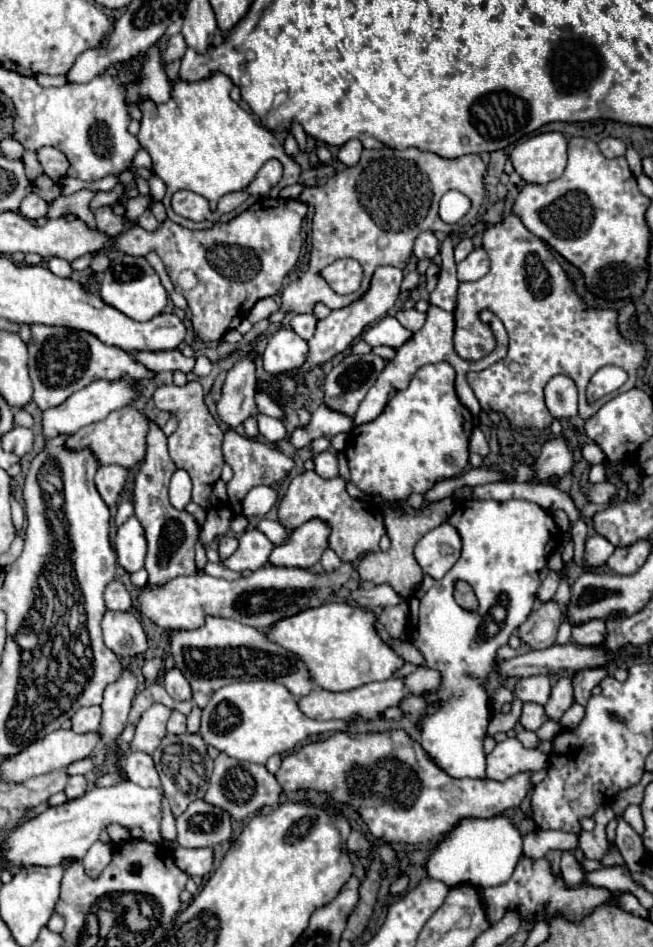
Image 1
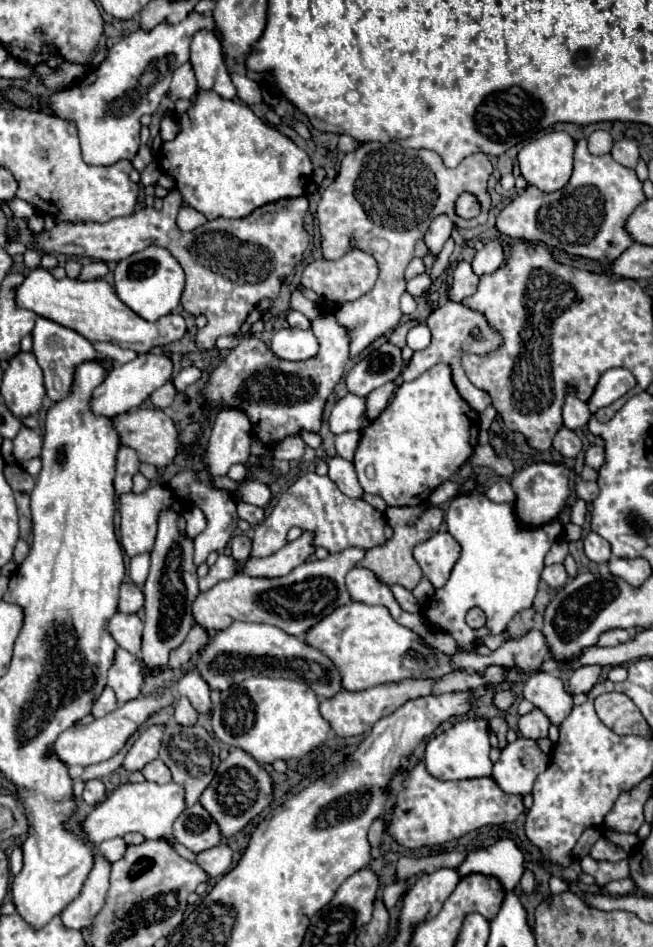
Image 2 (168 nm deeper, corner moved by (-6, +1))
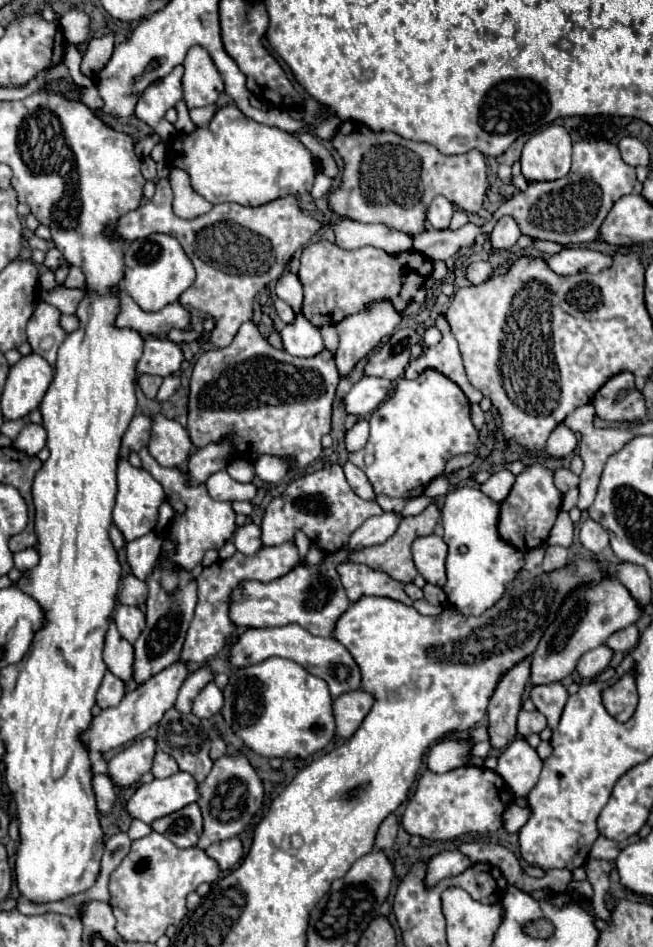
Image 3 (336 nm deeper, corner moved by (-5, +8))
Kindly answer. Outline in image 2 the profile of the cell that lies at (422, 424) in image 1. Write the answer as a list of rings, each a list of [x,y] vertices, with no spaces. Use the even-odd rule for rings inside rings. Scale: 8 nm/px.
[[[436,364],[412,382],[402,382],[388,408],[370,422],[360,438],[354,466],[364,492],[378,494],[388,506],[416,506],[468,462],[478,442],[478,412],[458,394],[450,366]]]

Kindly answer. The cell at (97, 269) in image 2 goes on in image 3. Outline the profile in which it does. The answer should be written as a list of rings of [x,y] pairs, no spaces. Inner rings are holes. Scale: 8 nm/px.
[[[71,267],[69,275],[67,275],[65,283],[63,283],[63,287],[67,287],[67,289],[81,289],[83,285],[85,285],[85,277],[83,277],[81,269],[79,267]]]

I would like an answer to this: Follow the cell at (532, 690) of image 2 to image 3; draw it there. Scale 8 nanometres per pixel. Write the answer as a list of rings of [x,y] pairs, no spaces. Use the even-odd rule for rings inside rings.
[[[549,683],[549,685],[531,689],[531,699],[533,699],[537,711],[541,711],[547,717],[549,729],[555,729],[559,725],[567,697],[569,697],[569,693],[561,683]]]

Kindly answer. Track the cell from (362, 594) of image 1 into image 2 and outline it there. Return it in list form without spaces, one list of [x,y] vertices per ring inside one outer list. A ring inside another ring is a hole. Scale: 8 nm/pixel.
[[[392,584],[390,590],[392,590],[396,602],[398,602],[406,612],[418,612],[418,610],[420,610],[420,604],[418,604],[418,600],[412,596],[410,590],[406,590],[404,586],[398,586],[398,584]]]

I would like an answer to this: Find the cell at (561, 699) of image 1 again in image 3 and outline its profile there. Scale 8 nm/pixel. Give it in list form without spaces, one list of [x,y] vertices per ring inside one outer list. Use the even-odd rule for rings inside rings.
[[[599,645],[599,647],[587,651],[587,653],[579,659],[577,671],[579,671],[579,675],[581,675],[583,679],[585,679],[585,677],[595,679],[601,671],[605,671],[605,669],[609,667],[611,657],[613,657],[613,651],[611,651],[607,645]]]

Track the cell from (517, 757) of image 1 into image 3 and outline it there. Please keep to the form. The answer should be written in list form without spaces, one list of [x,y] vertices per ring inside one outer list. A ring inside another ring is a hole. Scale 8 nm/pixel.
[[[515,739],[499,755],[497,773],[505,779],[515,797],[527,797],[539,781],[541,767],[543,761],[539,759],[537,751],[525,739]]]

